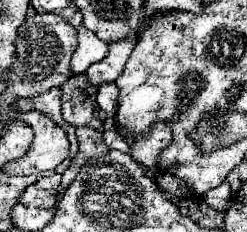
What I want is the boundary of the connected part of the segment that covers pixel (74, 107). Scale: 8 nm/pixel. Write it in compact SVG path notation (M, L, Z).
M72 76L64 86L62 86L62 112L64 120L72 126L92 126L92 128L102 128L102 120L94 118L94 108L96 108L96 92L98 88L90 86L84 78Z

